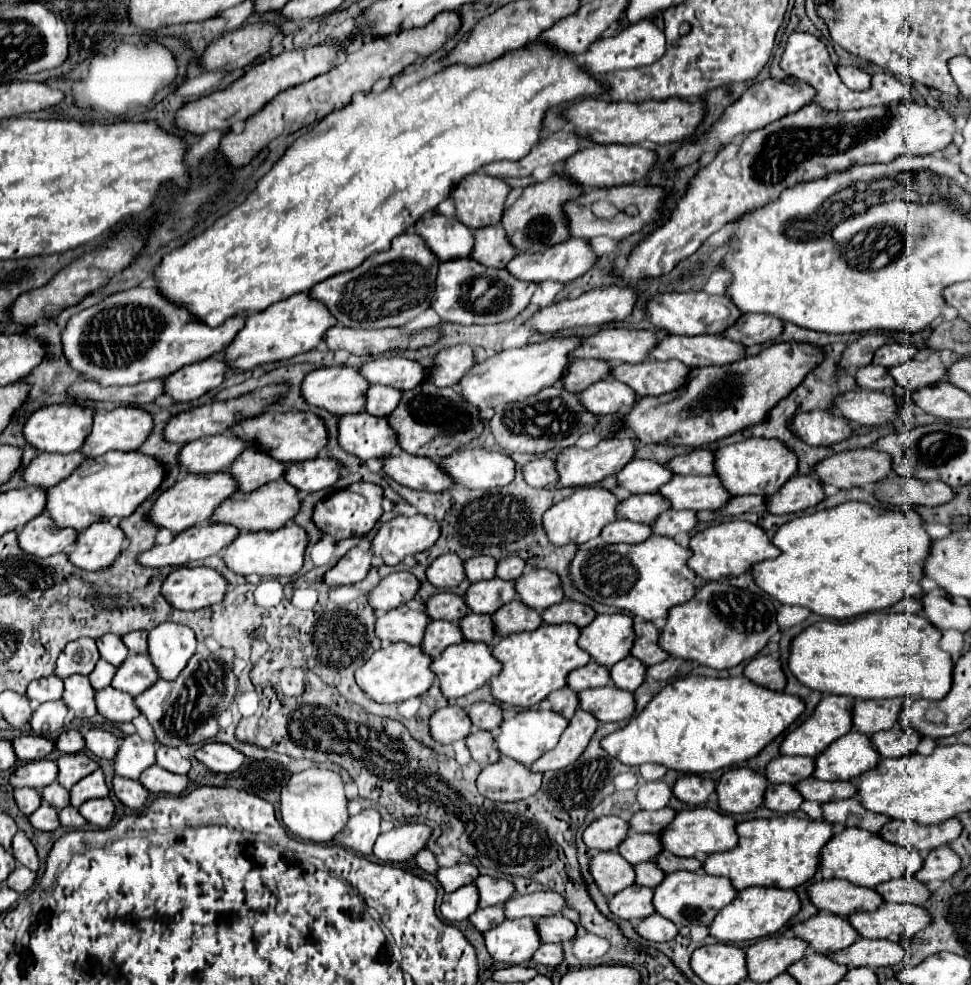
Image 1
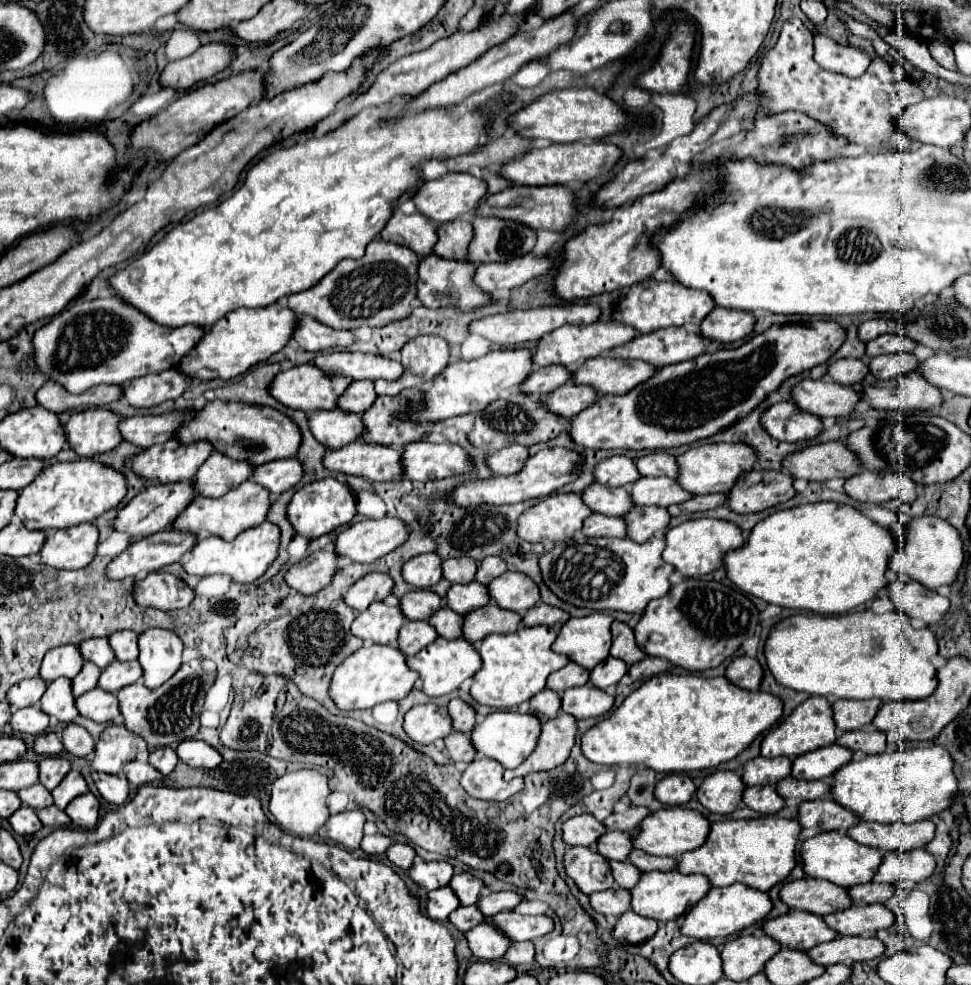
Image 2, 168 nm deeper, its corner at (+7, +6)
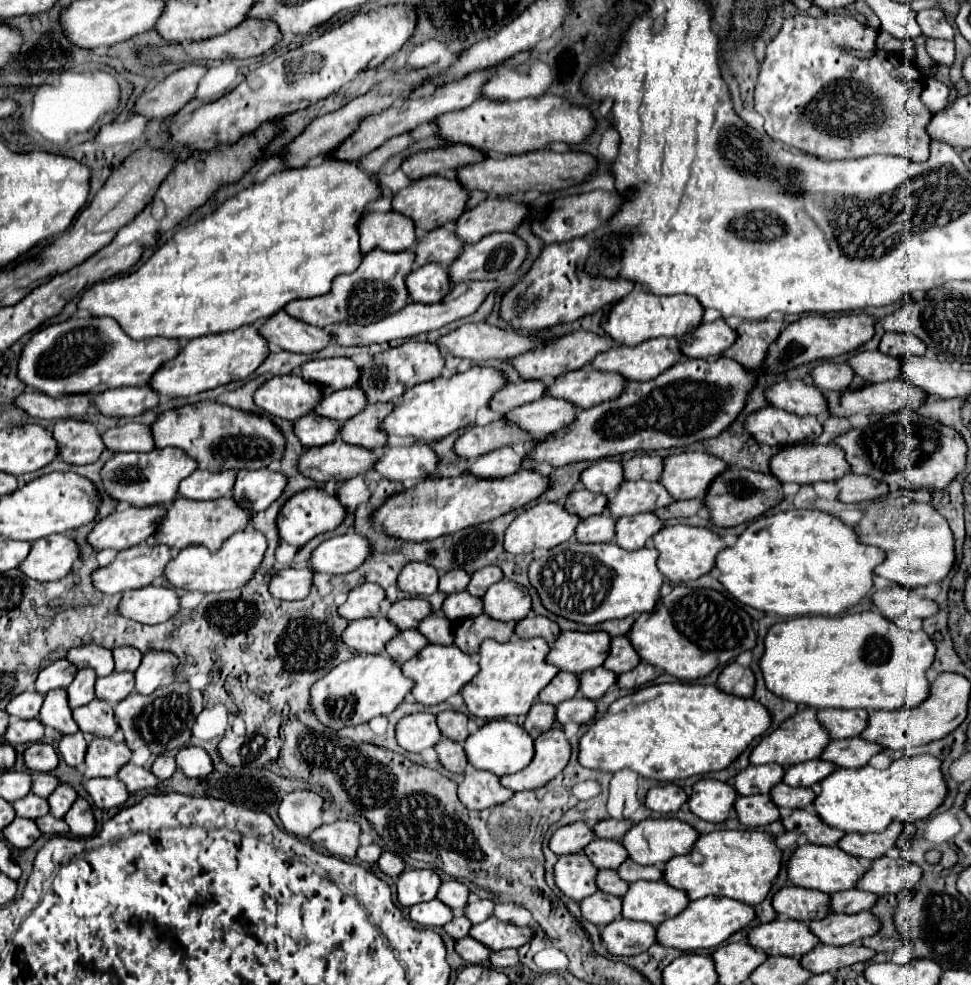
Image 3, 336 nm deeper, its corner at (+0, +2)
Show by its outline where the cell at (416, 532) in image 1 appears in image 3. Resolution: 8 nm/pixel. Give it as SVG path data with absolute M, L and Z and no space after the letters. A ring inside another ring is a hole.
M348 532L344 536L330 538L322 542L310 560L314 572L332 572L332 574L346 574L356 570L366 558L374 552L374 544L370 538L360 536L356 532Z

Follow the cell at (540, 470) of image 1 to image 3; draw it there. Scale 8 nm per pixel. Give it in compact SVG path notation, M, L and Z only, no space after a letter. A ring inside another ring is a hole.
M504 446L480 456L474 464L468 466L468 470L478 478L506 478L516 474L522 468L522 462L524 456L514 452L510 446Z

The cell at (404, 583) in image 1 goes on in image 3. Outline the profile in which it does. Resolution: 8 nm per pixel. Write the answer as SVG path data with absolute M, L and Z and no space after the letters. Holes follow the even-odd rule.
M360 584L354 590L350 590L348 600L338 608L340 616L344 616L348 622L358 618L370 618L380 614L380 602L386 598L386 592L380 584Z

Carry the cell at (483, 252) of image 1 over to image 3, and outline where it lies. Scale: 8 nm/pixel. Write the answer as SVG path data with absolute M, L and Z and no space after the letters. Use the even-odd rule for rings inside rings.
M438 228L434 232L424 234L418 240L416 246L416 268L430 264L430 262L440 262L442 266L450 266L460 254L462 254L462 240L458 238L456 232L446 230L446 228Z

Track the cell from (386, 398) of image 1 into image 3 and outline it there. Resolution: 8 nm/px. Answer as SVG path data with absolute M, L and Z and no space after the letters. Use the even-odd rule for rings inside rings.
M354 386L354 388L344 388L344 390L324 396L314 412L320 416L328 416L328 418L346 422L346 420L350 420L350 416L356 416L358 412L362 412L366 408L366 404L368 404L366 394L362 392L362 388Z

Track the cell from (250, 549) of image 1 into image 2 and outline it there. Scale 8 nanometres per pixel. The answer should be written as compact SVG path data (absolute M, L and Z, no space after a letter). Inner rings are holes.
M263 522L255 528L249 528L247 532L241 532L235 540L225 542L223 538L209 536L195 544L195 548L189 552L189 558L181 560L179 564L187 574L193 576L211 576L211 574L227 574L233 578L233 582L255 582L259 576L265 574L265 570L271 566L271 562L277 558L279 548L279 528L271 522Z

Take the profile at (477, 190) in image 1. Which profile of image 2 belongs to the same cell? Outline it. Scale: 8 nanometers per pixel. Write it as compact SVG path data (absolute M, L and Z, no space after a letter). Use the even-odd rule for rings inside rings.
M447 172L447 174L439 176L437 180L423 182L411 200L415 202L415 208L423 216L427 216L435 224L443 224L443 222L455 220L459 214L473 212L485 194L487 194L487 184L481 178L475 178L465 172Z

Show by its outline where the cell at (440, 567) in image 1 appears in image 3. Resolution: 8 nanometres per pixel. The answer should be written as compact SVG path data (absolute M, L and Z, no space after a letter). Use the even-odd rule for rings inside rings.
M410 562L398 576L398 586L410 596L428 596L438 590L438 570L426 562Z

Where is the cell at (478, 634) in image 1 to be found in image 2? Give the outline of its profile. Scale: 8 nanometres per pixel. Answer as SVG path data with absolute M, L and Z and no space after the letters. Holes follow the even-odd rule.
M447 606L439 608L439 612L435 612L435 614L429 618L429 624L437 630L437 634L439 634L441 638L447 638L447 640L457 640L457 638L461 638L463 616L455 614L455 612L449 610Z

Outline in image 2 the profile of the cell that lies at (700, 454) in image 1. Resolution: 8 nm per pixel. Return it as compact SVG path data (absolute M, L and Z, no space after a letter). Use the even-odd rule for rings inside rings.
M651 452L635 460L641 476L677 476L675 456L669 452Z

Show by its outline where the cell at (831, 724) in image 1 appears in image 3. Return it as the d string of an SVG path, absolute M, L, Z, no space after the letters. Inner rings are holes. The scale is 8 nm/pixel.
M804 708L804 710L796 712L790 720L782 722L780 728L776 728L774 732L770 732L768 736L762 738L762 742L750 754L750 764L776 762L776 764L782 764L784 768L790 768L790 766L794 766L798 762L820 758L820 754L828 746L828 742L830 742L830 736L828 736L826 728L818 720L818 710Z

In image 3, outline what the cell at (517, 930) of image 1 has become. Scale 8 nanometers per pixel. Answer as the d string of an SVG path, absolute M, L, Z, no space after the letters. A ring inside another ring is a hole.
M466 936L462 940L456 942L456 952L470 964L488 964L492 950L488 946L484 946L482 942L474 940L472 936Z

